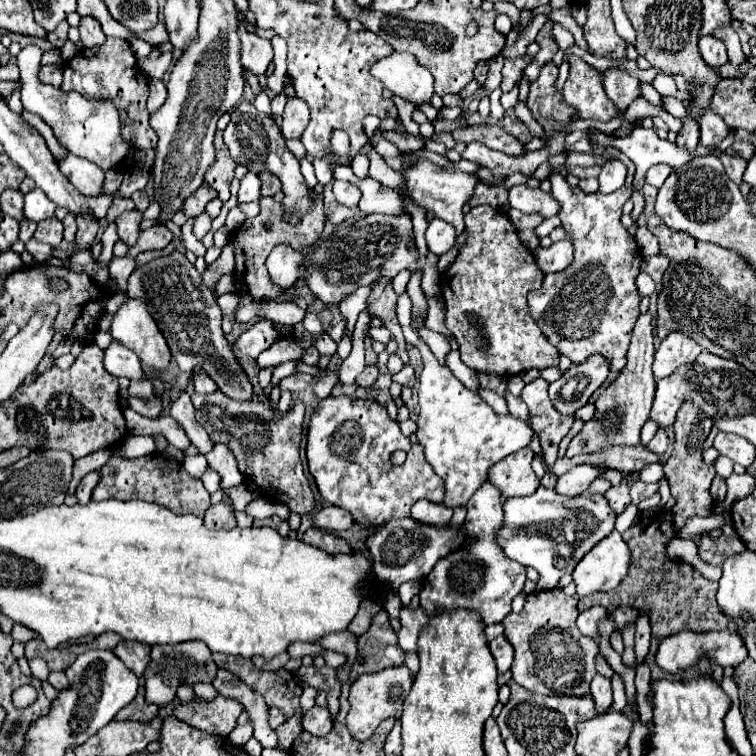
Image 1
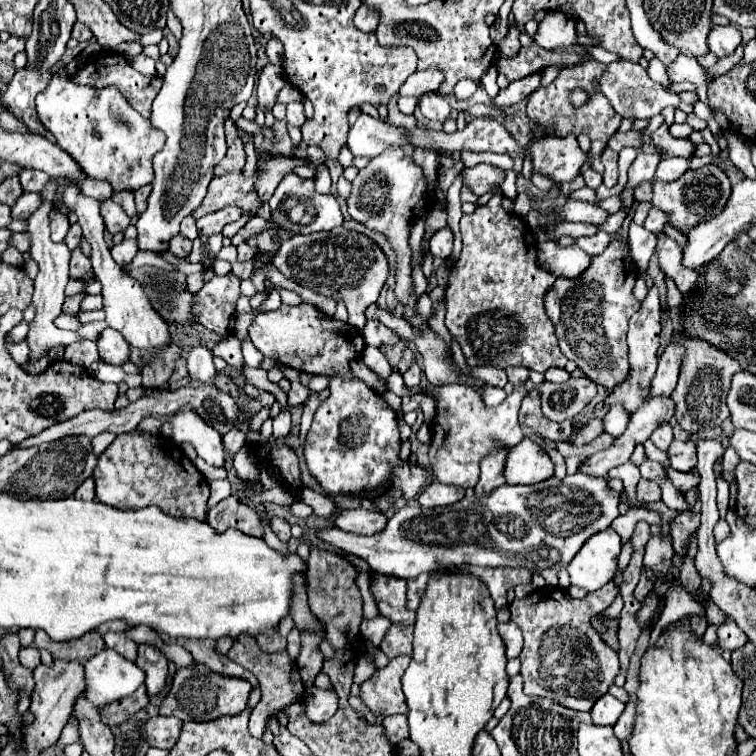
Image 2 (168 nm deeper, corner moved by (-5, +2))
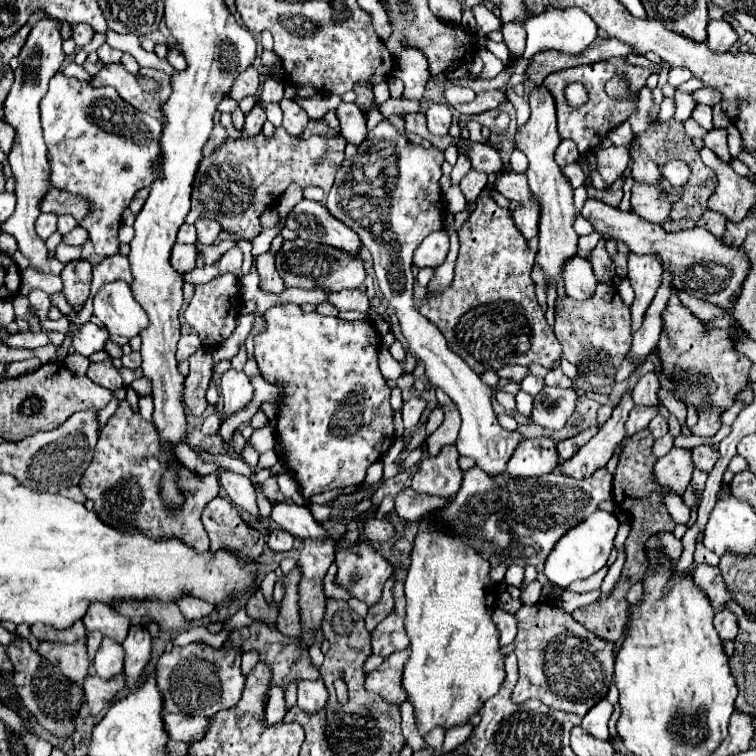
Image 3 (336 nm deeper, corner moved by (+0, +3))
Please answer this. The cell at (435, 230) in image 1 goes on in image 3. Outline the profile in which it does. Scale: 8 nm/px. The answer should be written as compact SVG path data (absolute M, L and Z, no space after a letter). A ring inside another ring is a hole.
M436 230L428 238L424 238L420 248L416 248L414 264L418 268L424 268L424 266L436 268L444 262L446 254L448 254L448 234L444 230Z

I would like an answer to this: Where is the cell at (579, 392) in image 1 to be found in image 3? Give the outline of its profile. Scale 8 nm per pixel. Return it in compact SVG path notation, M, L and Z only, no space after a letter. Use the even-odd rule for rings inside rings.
M544 386L544 390L534 396L534 410L530 418L538 426L544 426L548 430L560 430L574 414L576 402L578 402L578 392L574 386L570 388Z

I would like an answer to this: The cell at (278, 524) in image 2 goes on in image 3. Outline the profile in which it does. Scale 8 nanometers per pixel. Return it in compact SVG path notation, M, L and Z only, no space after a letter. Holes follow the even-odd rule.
M272 530L270 536L268 536L268 546L274 550L274 552L288 552L292 550L292 534L284 532L284 530Z

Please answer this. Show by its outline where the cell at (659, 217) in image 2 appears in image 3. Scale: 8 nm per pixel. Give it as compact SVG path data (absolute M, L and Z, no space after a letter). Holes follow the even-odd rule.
M634 184L632 188L632 210L644 220L664 224L670 218L672 202L680 200L684 186L672 188L666 184L662 190L646 184Z

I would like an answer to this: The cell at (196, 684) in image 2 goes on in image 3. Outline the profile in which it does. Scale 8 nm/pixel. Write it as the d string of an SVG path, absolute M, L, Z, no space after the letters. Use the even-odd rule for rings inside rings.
M204 642L184 648L172 648L160 656L156 664L156 684L162 692L164 712L180 712L188 716L212 716L224 708L238 704L244 692L244 674L240 670L240 650L214 650Z

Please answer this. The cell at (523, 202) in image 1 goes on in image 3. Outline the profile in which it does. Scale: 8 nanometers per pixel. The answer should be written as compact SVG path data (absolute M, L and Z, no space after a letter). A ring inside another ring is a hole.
M590 198L586 200L581 215L594 226L598 234L602 236L606 234L622 240L634 254L648 254L648 252L660 254L664 266L672 268L672 272L676 274L674 286L678 290L692 292L692 296L708 300L724 310L734 308L740 296L740 288L750 272L750 258L740 246L724 244L706 228L690 228L690 230L668 234L662 230L662 226L646 222L636 212L622 212L610 204L604 204L600 200L590 200Z

